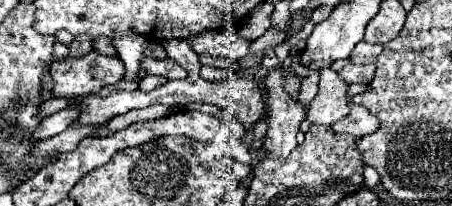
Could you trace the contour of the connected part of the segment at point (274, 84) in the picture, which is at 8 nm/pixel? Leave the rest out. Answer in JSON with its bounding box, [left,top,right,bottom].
[265,69,305,159]

